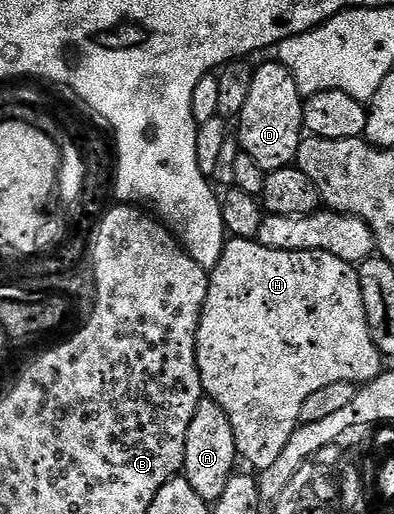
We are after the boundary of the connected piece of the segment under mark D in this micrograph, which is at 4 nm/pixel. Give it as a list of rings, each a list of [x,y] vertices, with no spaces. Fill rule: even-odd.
[[[271,59],[255,69],[253,83],[249,86],[249,100],[245,102],[245,107],[237,119],[237,140],[240,150],[247,153],[249,159],[256,161],[257,167],[261,167],[264,173],[286,169],[294,162],[305,136],[304,100],[293,75],[284,65],[280,65],[278,60]]]

